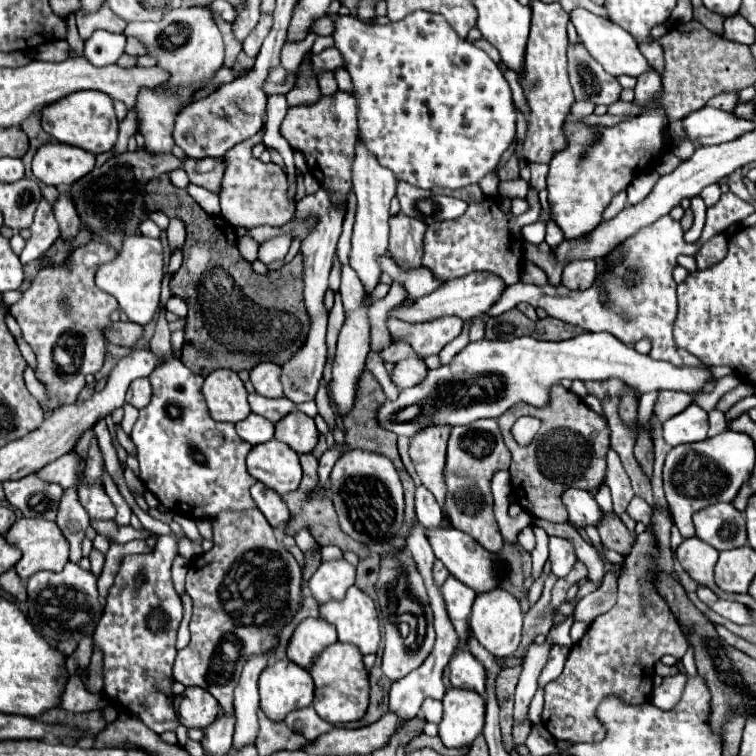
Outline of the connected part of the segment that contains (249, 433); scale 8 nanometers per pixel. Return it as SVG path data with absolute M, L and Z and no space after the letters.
M250 414L246 420L236 424L236 432L240 438L248 440L252 446L268 442L274 438L274 424L258 414Z

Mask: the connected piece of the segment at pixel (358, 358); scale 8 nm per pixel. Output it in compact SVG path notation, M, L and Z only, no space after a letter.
M366 308L358 312L346 312L344 326L338 336L336 360L332 366L332 398L336 402L338 414L346 414L354 402L354 390L358 376L364 370L368 356L368 316Z

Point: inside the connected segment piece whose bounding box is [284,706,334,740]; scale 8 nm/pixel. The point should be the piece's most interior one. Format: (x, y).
(306, 722)

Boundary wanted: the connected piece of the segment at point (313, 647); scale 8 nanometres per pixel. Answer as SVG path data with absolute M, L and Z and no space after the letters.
M306 618L298 624L290 638L288 658L302 668L310 668L322 650L336 640L336 628L332 624L322 618Z

